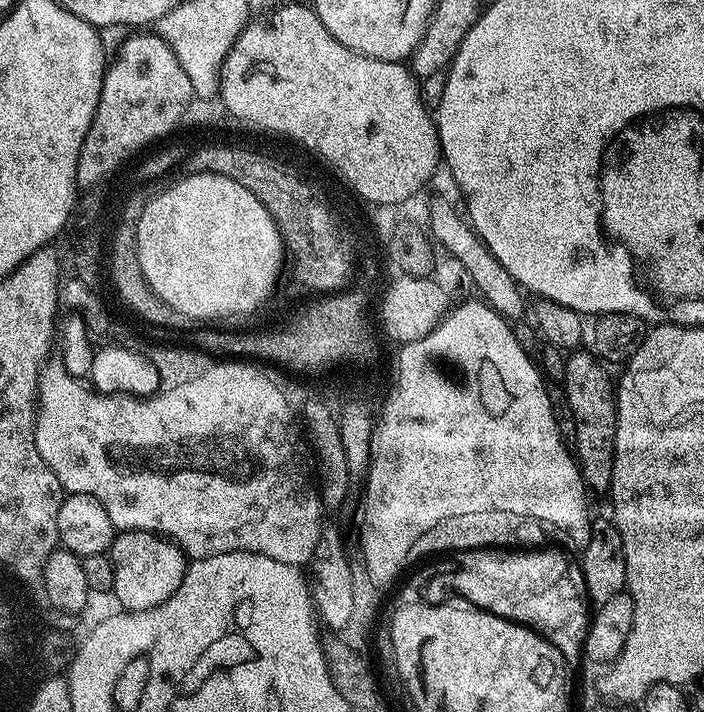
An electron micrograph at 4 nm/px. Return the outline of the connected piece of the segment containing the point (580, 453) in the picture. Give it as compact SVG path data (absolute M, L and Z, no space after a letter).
M577 351L564 361L564 383L562 391L568 401L566 407L571 412L571 418L576 429L571 439L574 444L574 455L580 465L580 478L585 489L592 492L607 493L612 487L614 474L614 446L616 445L616 394L614 380L608 377L609 369L595 355Z

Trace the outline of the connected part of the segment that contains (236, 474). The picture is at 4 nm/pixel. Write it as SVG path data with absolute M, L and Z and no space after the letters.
M236 358L236 368L218 368L220 372L216 380L220 388L216 392L218 396L212 396L212 392L208 392L206 388L206 380L200 380L186 386L168 386L167 389L166 386L160 386L155 395L137 398L128 395L104 395L85 383L83 379L71 376L60 362L51 364L49 363L40 373L36 445L46 466L54 470L65 493L77 492L98 498L98 502L106 506L106 514L110 514L113 529L126 532L155 532L157 536L165 537L178 545L185 557L192 560L201 560L207 556L227 552L257 552L266 558L274 558L278 562L287 564L297 566L312 564L322 523L321 500L317 481L314 479L314 468L311 463L308 465L310 456L302 439L302 428L298 423L298 416L292 413L292 404L288 401L287 394L262 369L255 368L260 366Z

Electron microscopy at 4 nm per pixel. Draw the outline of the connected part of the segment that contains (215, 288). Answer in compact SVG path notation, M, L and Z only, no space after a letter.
M194 172L184 174L177 184L170 185L165 192L160 192L156 197L151 197L147 201L137 224L137 262L141 264L142 274L148 287L158 299L166 303L168 307L172 307L178 316L189 315L197 322L218 320L222 316L244 316L247 312L254 311L259 304L267 302L268 295L276 288L276 271L283 266L284 262L286 264L286 251L281 240L279 228L272 215L266 210L266 206L262 206L260 199L254 194L250 194L250 190L246 190L246 186L242 186L242 182L234 182L234 178L226 178L222 174L213 172Z

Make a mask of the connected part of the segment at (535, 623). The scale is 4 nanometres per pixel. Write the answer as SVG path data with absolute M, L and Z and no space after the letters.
M469 551L463 557L465 560L461 562L460 569L452 577L449 575L447 580L449 586L461 596L461 601L481 612L492 612L504 620L512 620L532 629L560 651L565 664L575 666L584 656L590 601L574 575L573 561L571 564L562 553L550 551Z

